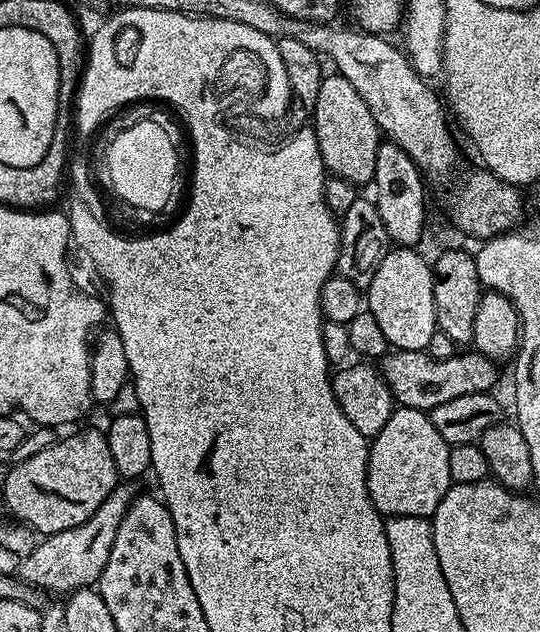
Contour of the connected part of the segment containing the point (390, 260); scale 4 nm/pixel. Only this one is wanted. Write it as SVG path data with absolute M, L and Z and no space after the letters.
M412 247L389 248L386 259L374 271L374 279L366 286L366 309L378 319L382 335L392 349L427 350L430 335L437 333L434 311L434 279L432 265Z

